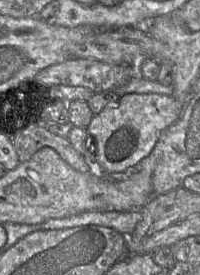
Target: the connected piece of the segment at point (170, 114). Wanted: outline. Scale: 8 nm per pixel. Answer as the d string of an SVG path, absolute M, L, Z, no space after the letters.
M130 93L107 105L94 115L87 131L97 144L96 168L100 173L124 173L145 159L154 149L162 132L181 114L172 95Z

